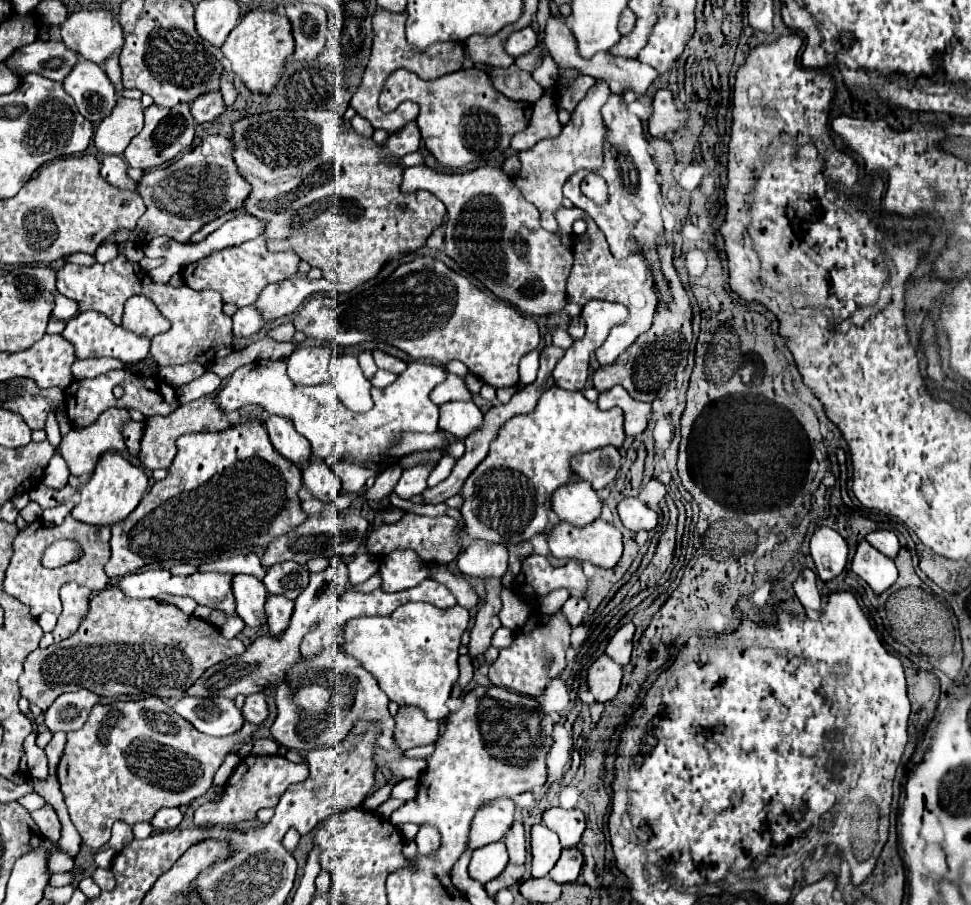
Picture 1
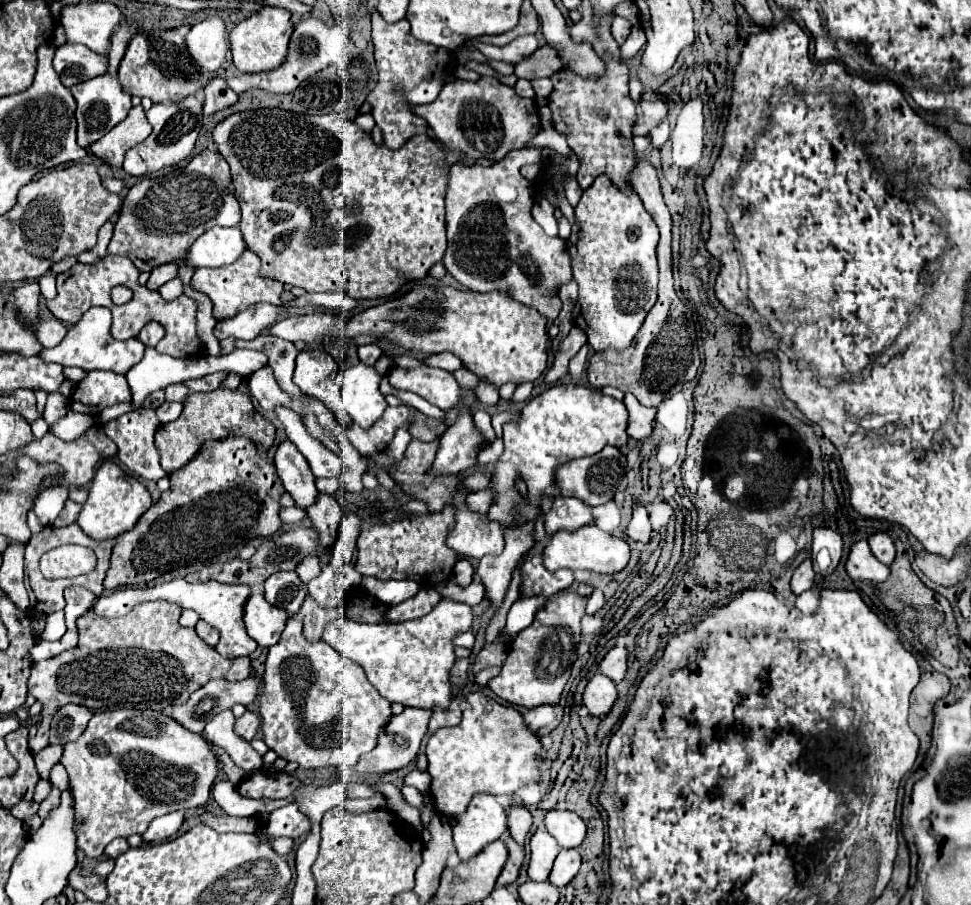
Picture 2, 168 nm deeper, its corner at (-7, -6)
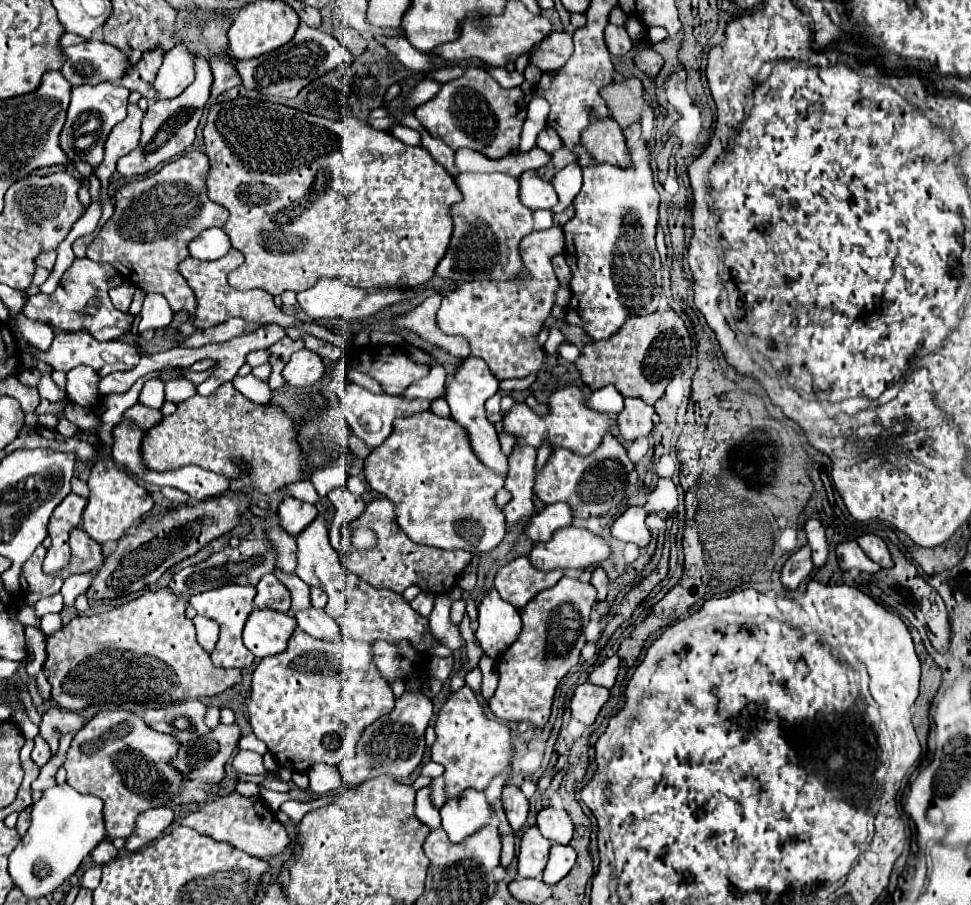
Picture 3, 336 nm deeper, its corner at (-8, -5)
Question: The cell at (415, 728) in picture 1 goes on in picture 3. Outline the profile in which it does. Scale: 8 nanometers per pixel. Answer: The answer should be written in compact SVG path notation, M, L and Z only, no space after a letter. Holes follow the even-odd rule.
M402 693L390 715L382 715L378 721L368 725L356 745L356 755L352 759L340 761L338 769L346 785L358 785L366 779L374 779L378 775L390 777L408 777L422 761L426 751L424 731L432 717L432 701L424 693Z

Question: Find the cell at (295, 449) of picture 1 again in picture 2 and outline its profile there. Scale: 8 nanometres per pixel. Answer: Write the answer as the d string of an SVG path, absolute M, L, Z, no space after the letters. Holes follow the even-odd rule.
M283 440L279 444L275 452L275 466L285 490L295 498L297 506L307 508L317 500L319 492L315 488L315 476L309 462L291 440Z

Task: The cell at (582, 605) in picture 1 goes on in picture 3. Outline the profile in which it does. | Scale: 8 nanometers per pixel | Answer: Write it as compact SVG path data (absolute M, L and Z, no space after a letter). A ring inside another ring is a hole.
M598 567L598 569L592 571L590 585L598 591L598 601L606 599L606 593L608 593L608 575L606 575L606 571L602 567Z

